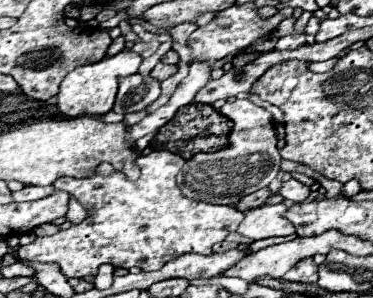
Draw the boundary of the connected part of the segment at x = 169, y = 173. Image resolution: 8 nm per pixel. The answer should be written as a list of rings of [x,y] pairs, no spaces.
[[[156,150],[146,156],[140,156],[136,162],[140,166],[138,180],[128,180],[122,172],[114,170],[110,164],[100,164],[98,170],[86,178],[58,178],[54,182],[56,190],[66,190],[70,196],[74,196],[88,210],[88,218],[80,224],[70,226],[68,230],[58,230],[54,236],[36,238],[28,246],[20,246],[18,258],[30,262],[54,262],[68,278],[96,276],[102,264],[112,264],[114,268],[138,266],[142,270],[158,270],[168,260],[186,252],[210,254],[212,246],[222,242],[242,222],[244,214],[232,206],[218,206],[218,204],[190,200],[180,192],[180,188],[176,186],[176,174],[184,164],[184,158],[180,154],[172,154],[168,150]]]

